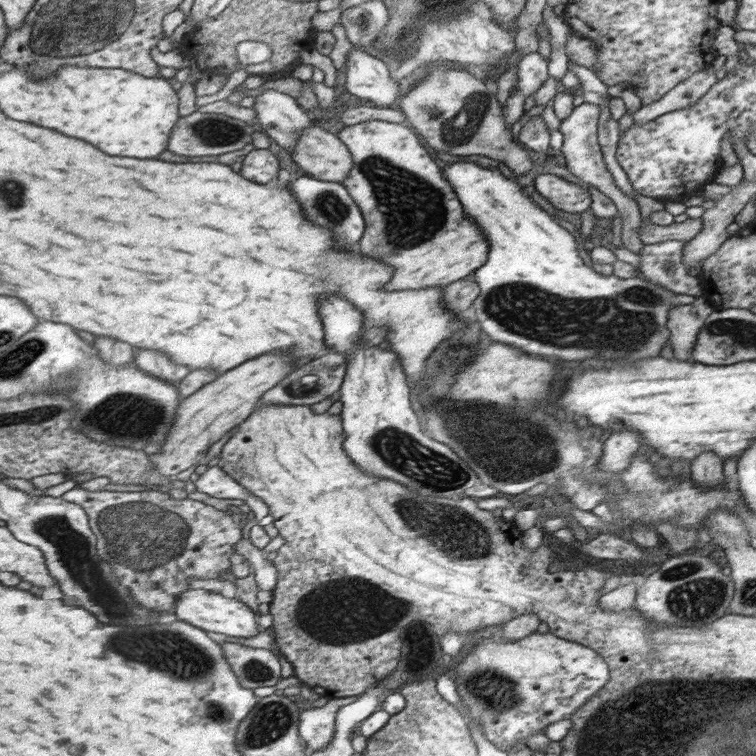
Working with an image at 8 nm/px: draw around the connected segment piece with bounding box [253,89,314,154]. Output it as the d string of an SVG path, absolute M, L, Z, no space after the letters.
M274 89L256 96L253 108L257 114L254 124L290 154L301 130L314 123L297 99Z

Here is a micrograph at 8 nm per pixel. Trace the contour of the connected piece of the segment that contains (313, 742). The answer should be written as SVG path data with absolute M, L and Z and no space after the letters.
M358 695L344 698L331 698L323 707L302 709L299 722L300 733L307 743L309 752L324 748L332 740L335 730L335 714L340 707L354 702Z

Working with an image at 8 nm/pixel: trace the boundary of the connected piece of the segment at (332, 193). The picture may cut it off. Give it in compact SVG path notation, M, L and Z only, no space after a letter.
M305 174L290 180L289 189L298 198L298 202L302 206L302 214L306 214L306 220L312 222L314 226L328 228L332 232L332 236L334 236L336 246L352 250L354 244L362 238L365 218L362 218L360 207L354 202L348 188L342 183L326 182Z

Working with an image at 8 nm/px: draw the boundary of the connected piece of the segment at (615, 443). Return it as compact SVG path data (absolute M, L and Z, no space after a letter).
M612 434L606 440L606 458L602 458L599 468L606 472L623 472L628 468L632 456L640 448L640 436L638 434Z

